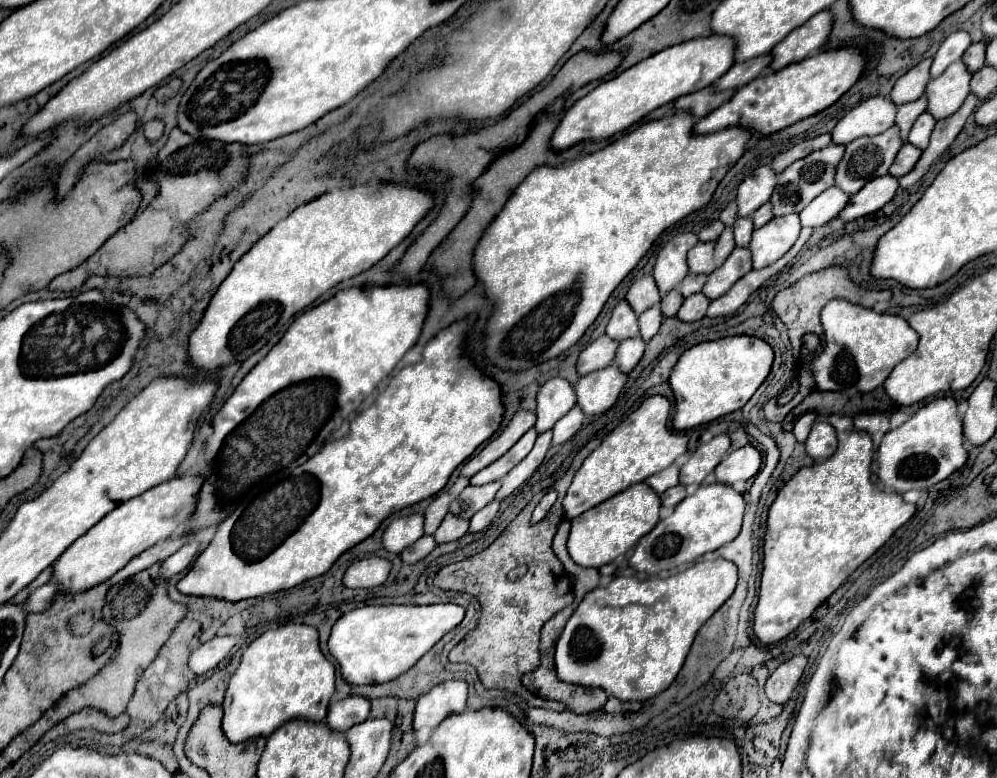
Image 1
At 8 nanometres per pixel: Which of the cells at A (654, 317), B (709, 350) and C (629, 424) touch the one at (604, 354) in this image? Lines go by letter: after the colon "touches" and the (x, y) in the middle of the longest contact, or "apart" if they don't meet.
A: apart
B: apart
C: apart

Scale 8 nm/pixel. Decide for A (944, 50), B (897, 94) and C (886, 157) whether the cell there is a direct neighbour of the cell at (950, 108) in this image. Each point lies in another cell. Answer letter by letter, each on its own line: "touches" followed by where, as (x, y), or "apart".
A: touches (945, 69)
B: touches (925, 86)
C: apart

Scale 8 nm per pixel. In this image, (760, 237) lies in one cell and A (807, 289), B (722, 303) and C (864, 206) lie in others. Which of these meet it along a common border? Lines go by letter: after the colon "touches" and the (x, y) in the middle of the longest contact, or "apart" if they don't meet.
A: apart
B: touches (782, 256)
C: apart

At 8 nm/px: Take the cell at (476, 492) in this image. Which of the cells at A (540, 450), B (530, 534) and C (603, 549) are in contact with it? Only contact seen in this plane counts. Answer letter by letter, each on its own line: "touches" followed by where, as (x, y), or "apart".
A: touches (498, 489)
B: apart
C: apart

